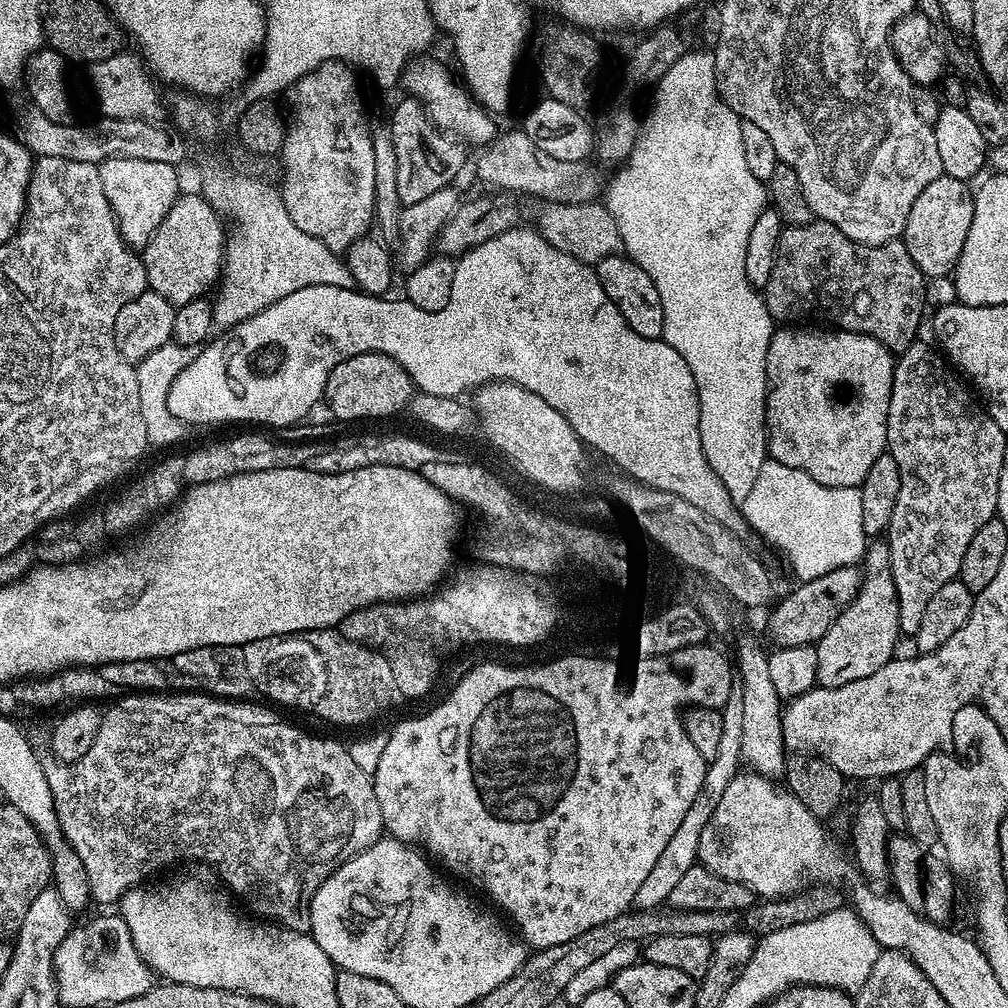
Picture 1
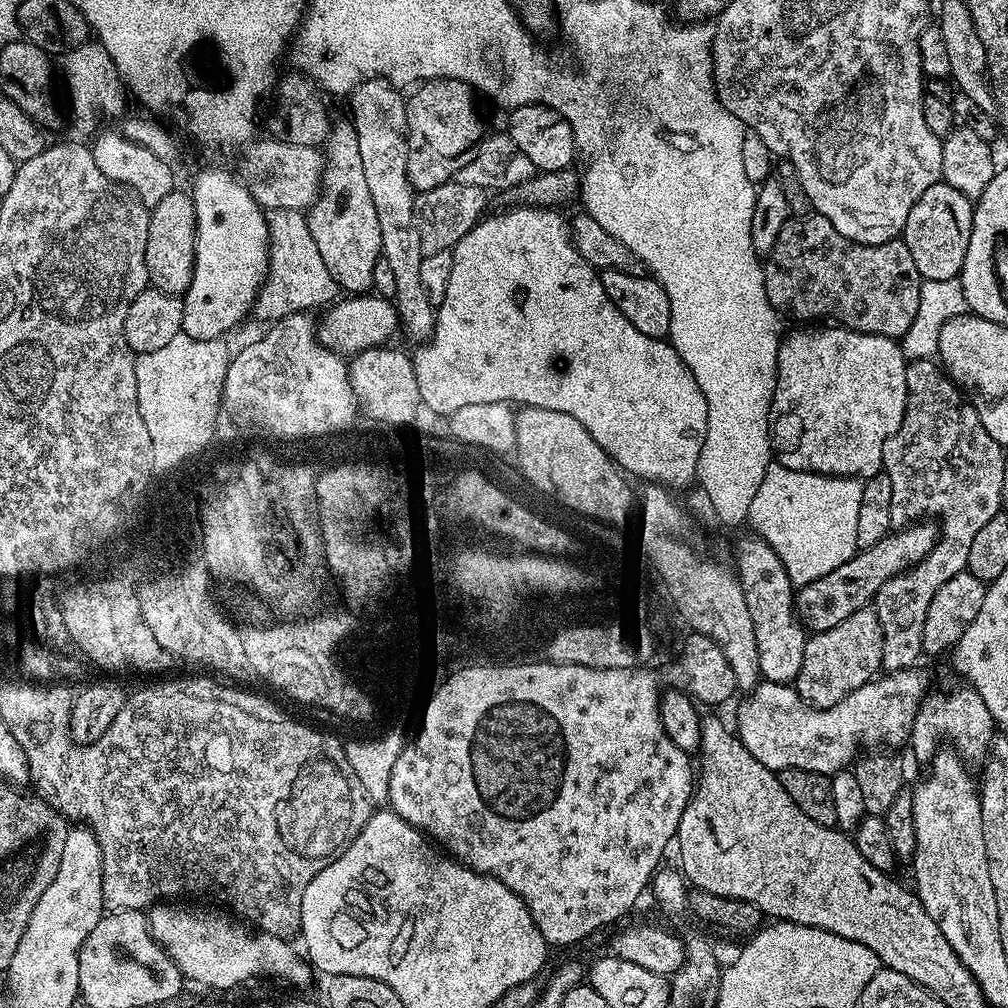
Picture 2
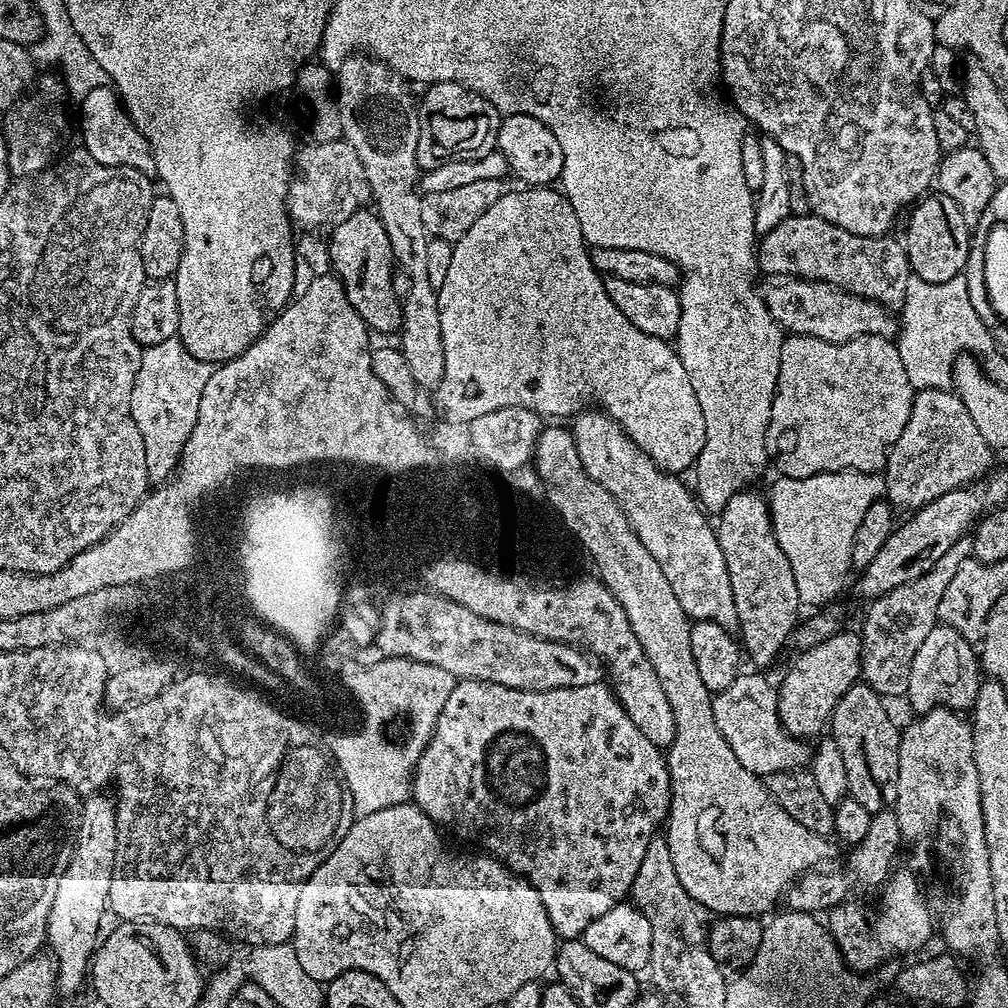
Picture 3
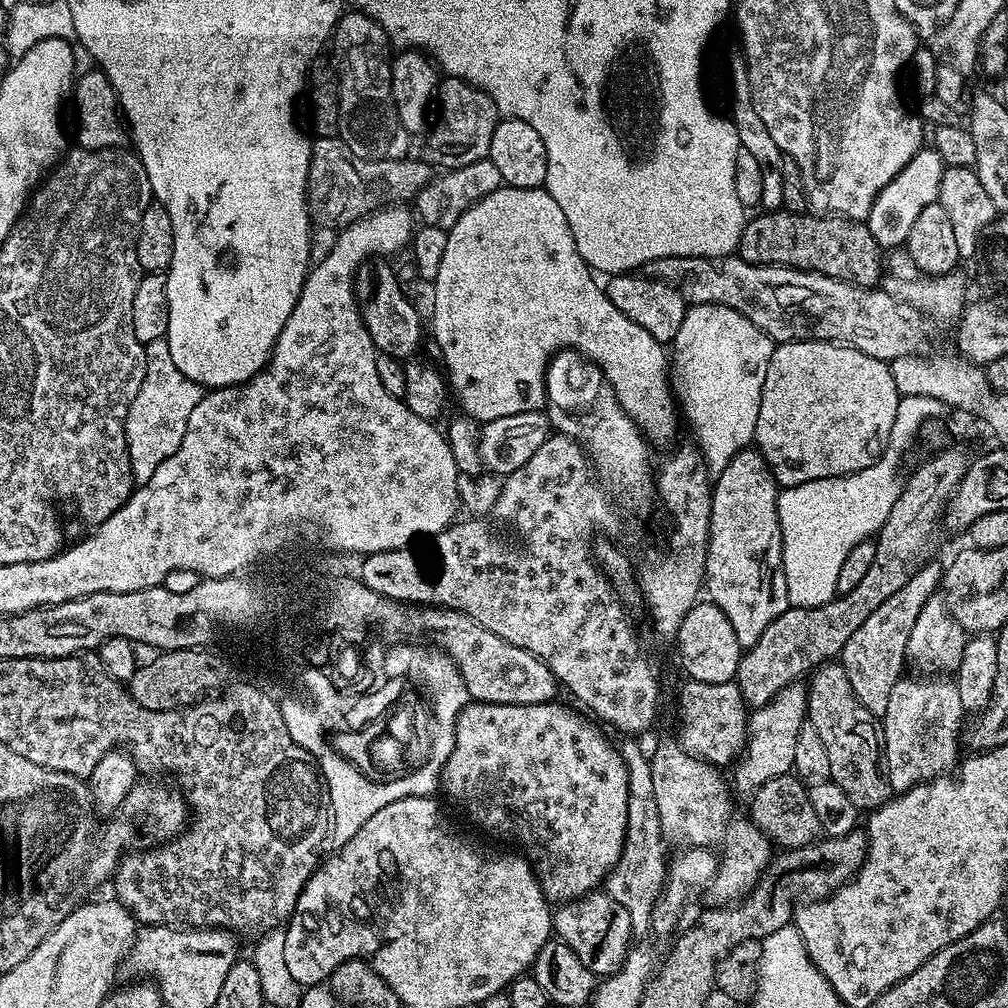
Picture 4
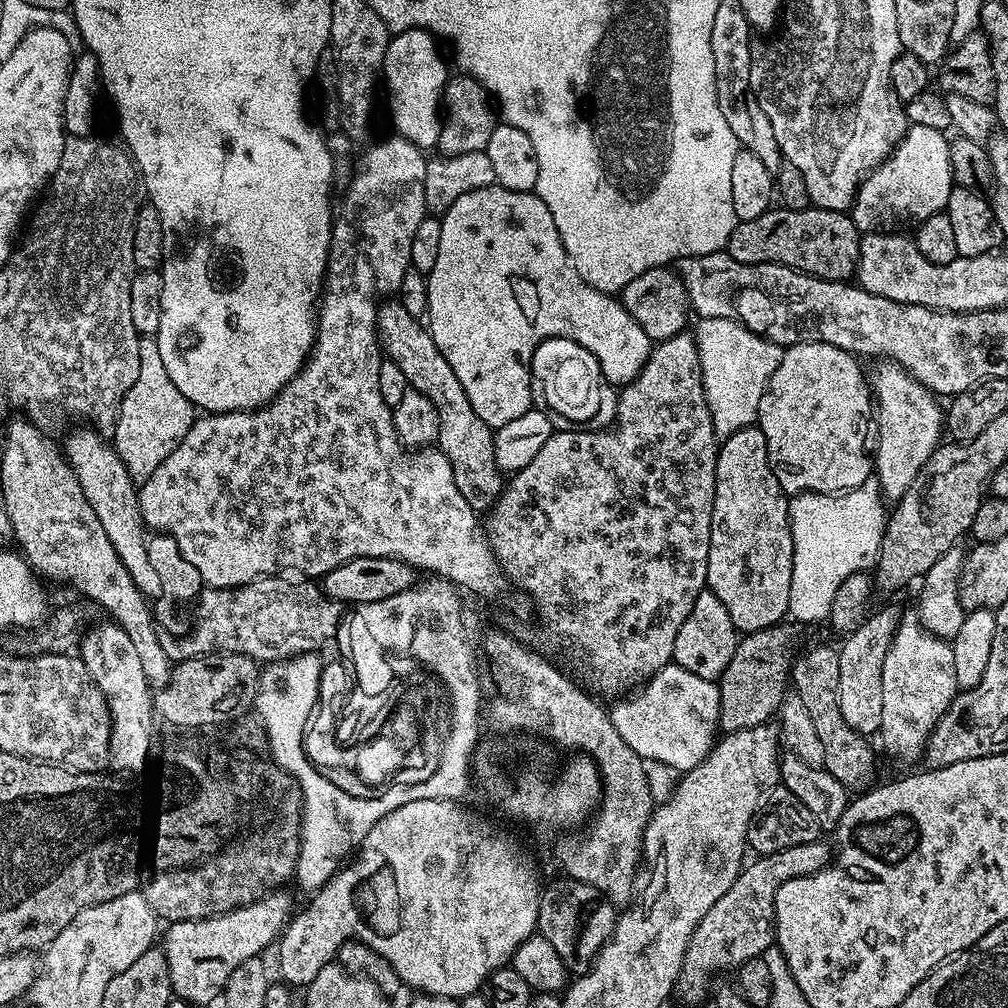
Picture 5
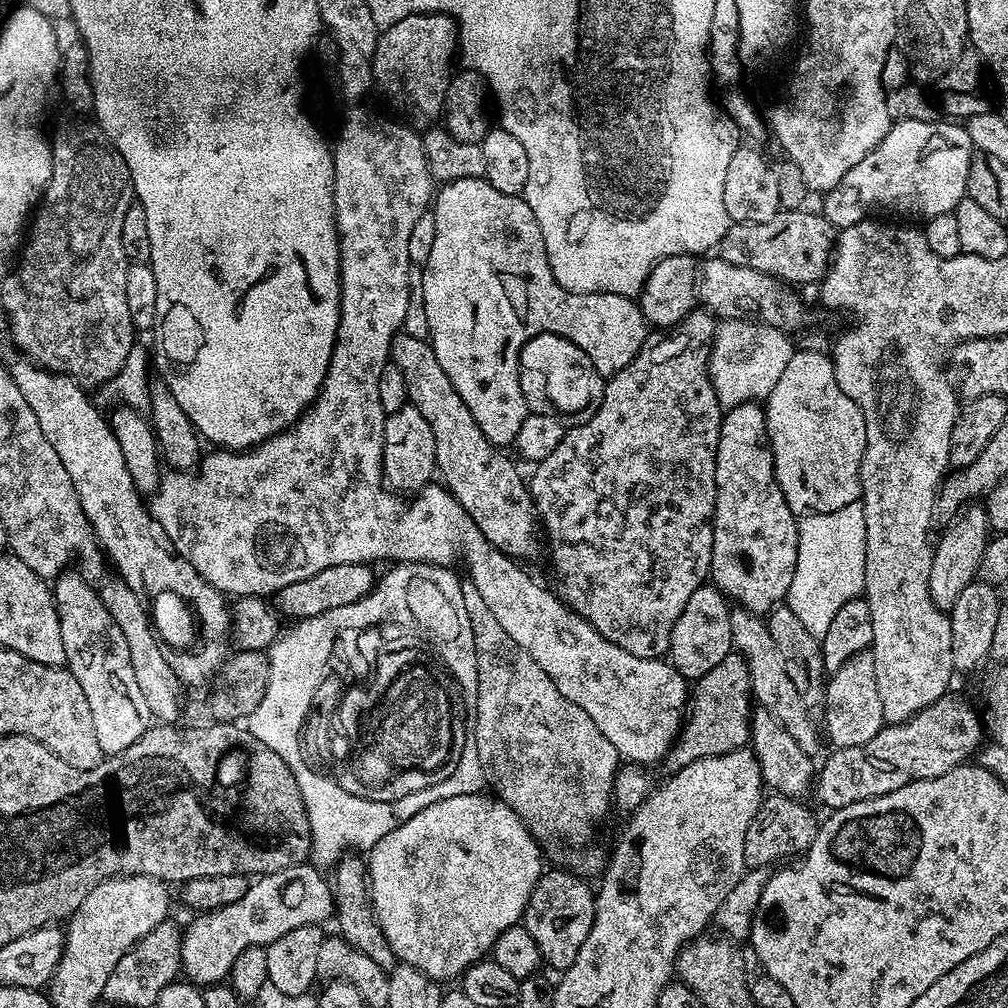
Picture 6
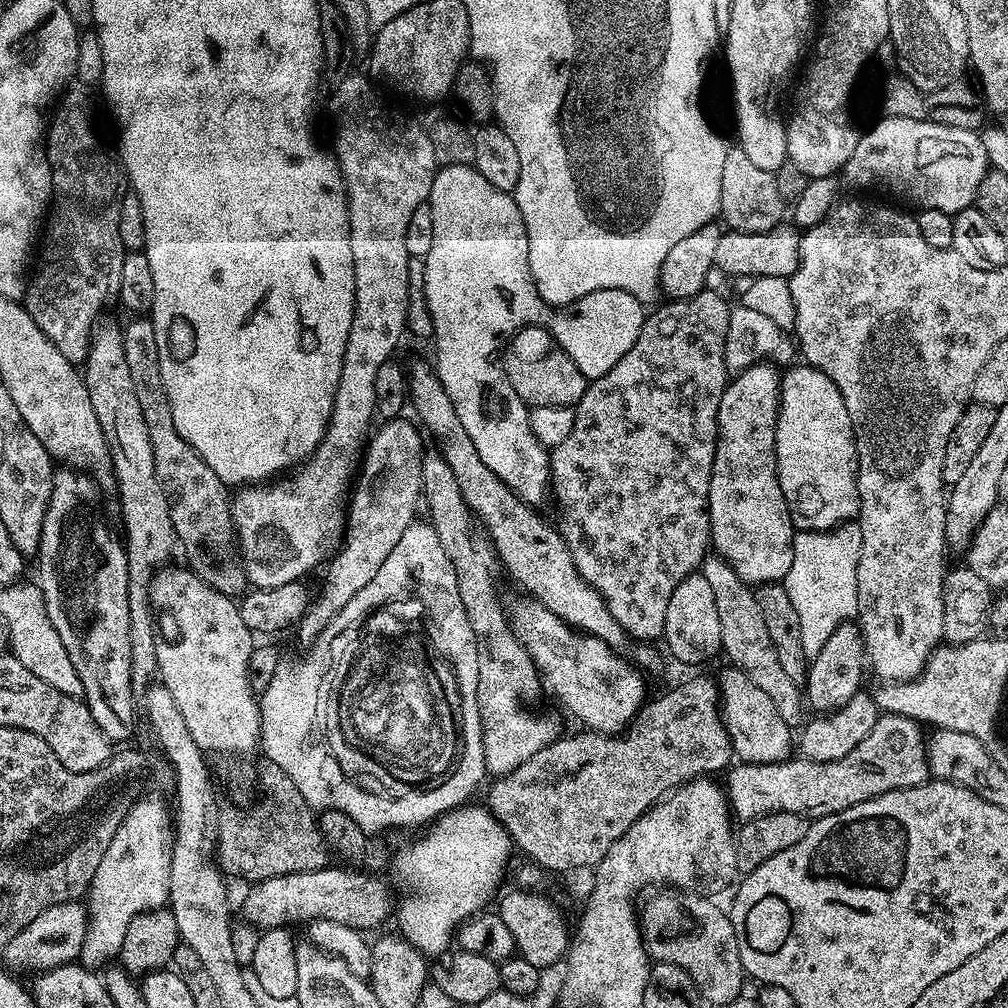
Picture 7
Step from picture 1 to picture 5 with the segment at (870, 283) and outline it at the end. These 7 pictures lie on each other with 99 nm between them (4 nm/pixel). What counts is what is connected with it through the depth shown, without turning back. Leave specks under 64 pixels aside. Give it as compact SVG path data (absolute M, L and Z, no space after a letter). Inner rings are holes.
M809 206L802 210L773 207L762 218L741 220L730 234L728 255L743 264L785 264L823 280L853 279L862 233L848 212Z

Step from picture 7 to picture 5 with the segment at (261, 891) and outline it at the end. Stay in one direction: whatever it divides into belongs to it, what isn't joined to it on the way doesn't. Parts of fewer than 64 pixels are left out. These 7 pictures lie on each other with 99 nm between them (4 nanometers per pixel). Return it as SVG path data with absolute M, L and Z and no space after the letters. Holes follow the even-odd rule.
M270 891L244 908L232 909L221 916L169 923L168 933L162 936L162 947L170 966L173 993L193 1006L219 1001L230 974L234 974L246 958L267 953L267 948L277 943L292 919L292 900L284 892Z

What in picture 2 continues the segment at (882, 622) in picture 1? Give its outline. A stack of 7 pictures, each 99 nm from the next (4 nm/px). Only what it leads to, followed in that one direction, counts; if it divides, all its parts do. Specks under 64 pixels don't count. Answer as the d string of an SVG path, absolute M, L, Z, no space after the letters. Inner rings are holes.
M869 606L850 614L846 622L838 622L838 626L830 630L808 636L802 670L798 670L794 687L807 704L814 708L829 708L872 681L881 668L882 626L875 607Z

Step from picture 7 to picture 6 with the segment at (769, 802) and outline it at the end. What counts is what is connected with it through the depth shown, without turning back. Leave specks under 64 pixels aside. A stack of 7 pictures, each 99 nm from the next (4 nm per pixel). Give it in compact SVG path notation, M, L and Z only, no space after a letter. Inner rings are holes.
M945 694L940 697L940 699L934 701L929 708L924 708L920 712L914 713L908 720L903 720L901 724L888 724L887 726L880 729L878 734L874 734L870 738L870 742L865 744L859 744L858 746L850 746L849 748L838 748L835 749L831 754L832 757L825 762L824 765L819 765L818 771L814 776L814 796L817 796L822 803L825 804L825 809L835 810L841 808L842 806L850 806L854 802L859 800L865 800L866 798L874 798L875 796L881 796L882 794L890 794L890 790L898 790L902 786L906 786L910 782L918 782L919 780L925 780L926 778L938 778L938 774L946 774L946 770L954 770L959 764L965 763L969 759L968 756L977 751L985 743L986 737L984 737L984 732L986 733L985 725L982 723L980 725L980 716L967 704L964 700L959 700L958 697L952 696L953 694Z

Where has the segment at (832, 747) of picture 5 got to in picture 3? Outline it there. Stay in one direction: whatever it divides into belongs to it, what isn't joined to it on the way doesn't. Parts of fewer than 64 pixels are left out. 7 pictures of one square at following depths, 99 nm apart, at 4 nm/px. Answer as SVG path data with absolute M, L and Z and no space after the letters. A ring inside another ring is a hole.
M857 682L838 698L838 704L832 710L830 721L831 739L835 740L838 750L842 750L842 766L846 766L848 796L871 813L883 812L889 806L895 805L898 790L898 746L901 729L896 728L891 714L884 709L884 704L885 701L870 685Z

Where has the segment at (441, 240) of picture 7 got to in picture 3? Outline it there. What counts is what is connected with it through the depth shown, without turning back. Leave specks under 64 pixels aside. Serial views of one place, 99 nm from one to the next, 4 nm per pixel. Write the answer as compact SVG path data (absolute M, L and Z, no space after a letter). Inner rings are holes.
M520 186L517 189L517 192L505 191L504 196L498 198L498 202L494 202L494 206L490 206L490 210L486 210L486 214L482 214L482 218L478 218L478 222L474 222L474 226L470 226L470 230L466 230L466 234L452 245L450 270L436 294L438 310L442 314L442 346L446 354L446 370L434 388L439 415L450 422L471 424L482 418L482 414L494 414L494 410L503 408L529 408L541 418L571 418L589 406L595 406L608 415L628 435L630 442L646 453L662 471L684 474L687 468L689 471L695 465L706 442L706 424L698 398L694 395L694 386L690 386L686 366L682 366L678 352L669 341L642 334L642 330L638 330L638 326L634 326L634 322L630 322L614 302L610 302L610 294L606 294L604 289L604 277L592 264L589 245L584 242L582 226L578 226L578 214L574 214L574 206L570 206L563 191L552 186Z

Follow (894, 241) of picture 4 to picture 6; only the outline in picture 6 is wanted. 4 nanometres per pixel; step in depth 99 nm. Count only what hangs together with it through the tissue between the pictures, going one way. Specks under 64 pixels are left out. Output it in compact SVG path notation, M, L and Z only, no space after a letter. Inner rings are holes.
M897 120L889 128L888 133L876 146L853 166L830 191L823 193L824 208L822 214L832 223L833 229L839 230L854 226L860 220L875 217L876 212L889 212L889 217L904 218L900 216L937 216L947 212L955 213L958 202L966 196L966 174L970 168L970 162L974 155L974 149L970 142L970 134L967 127L956 122L914 122L913 120Z

